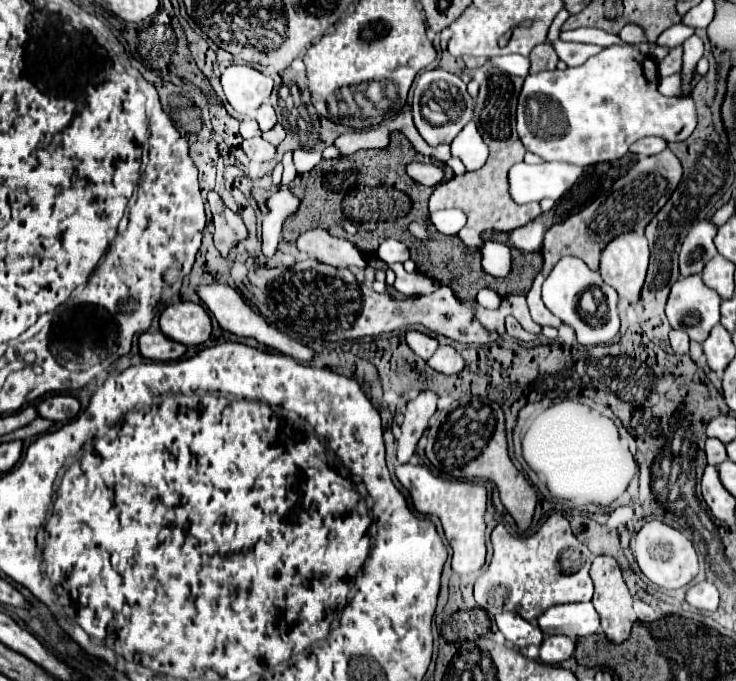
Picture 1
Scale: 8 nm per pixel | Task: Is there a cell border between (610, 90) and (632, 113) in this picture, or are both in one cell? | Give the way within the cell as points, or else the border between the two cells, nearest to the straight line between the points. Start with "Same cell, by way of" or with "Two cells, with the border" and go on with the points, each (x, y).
Same cell, by way of (622, 102)

